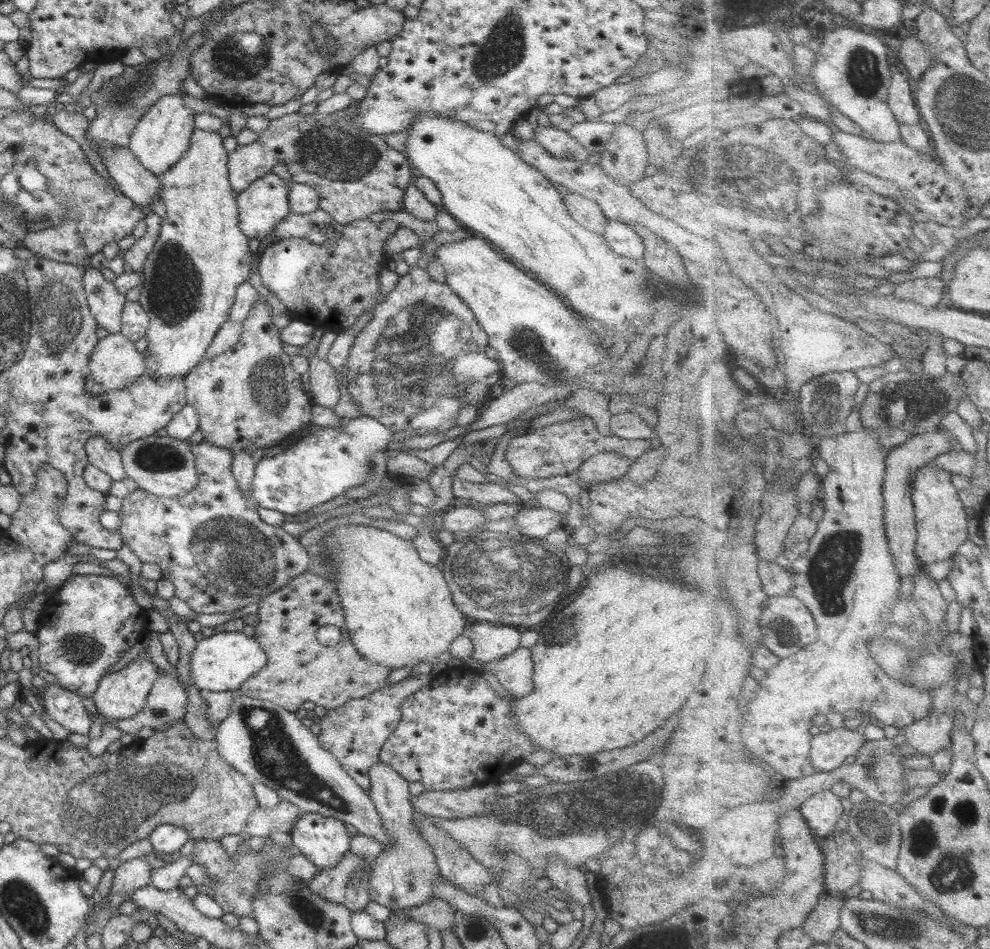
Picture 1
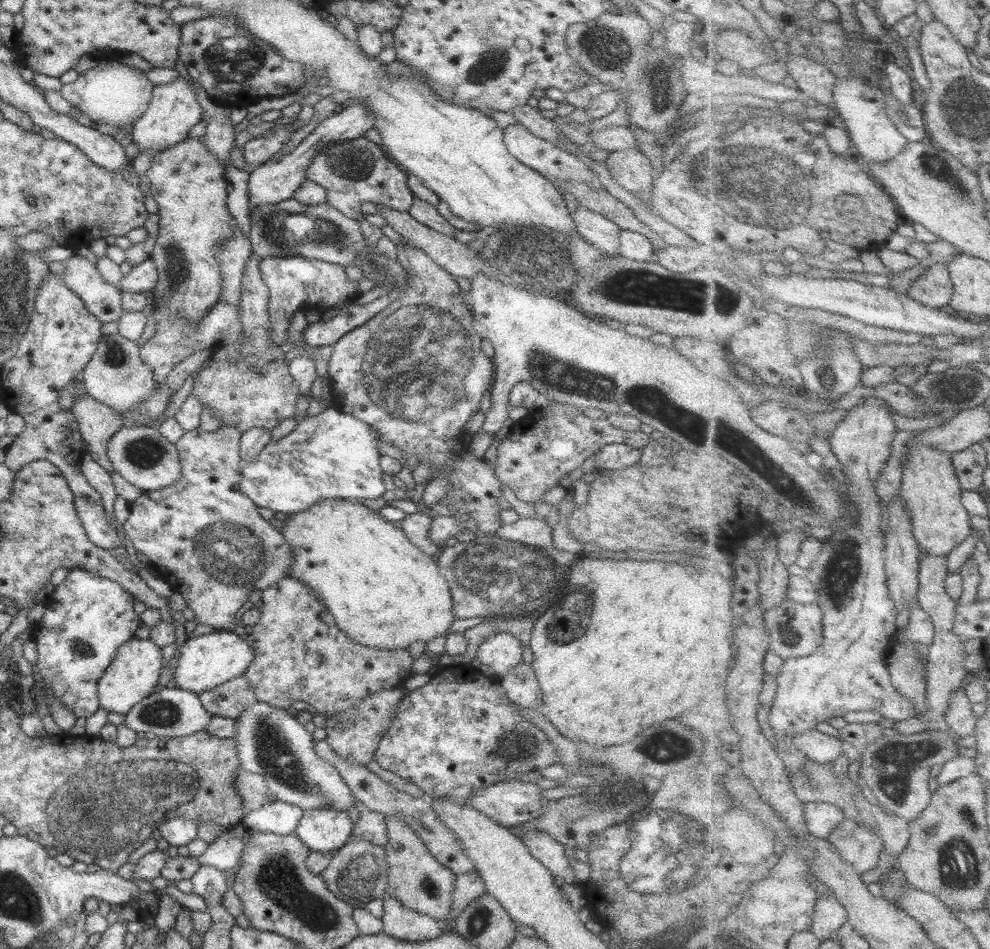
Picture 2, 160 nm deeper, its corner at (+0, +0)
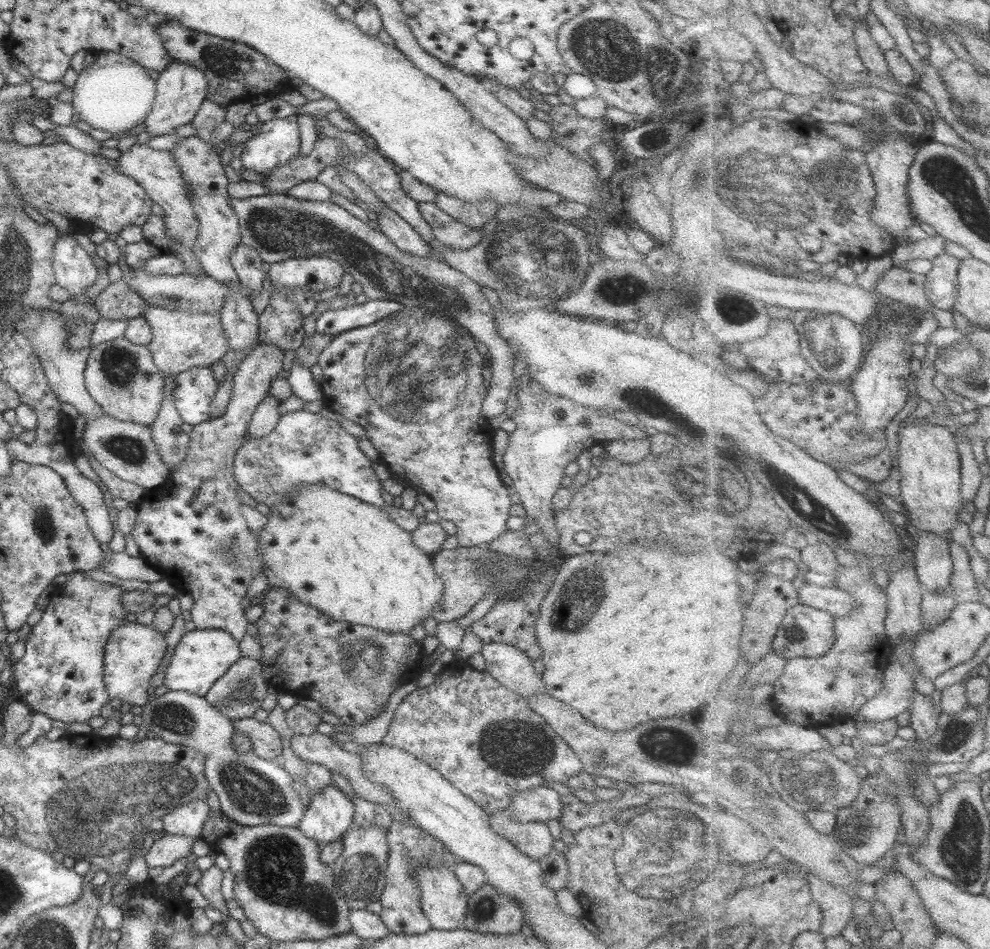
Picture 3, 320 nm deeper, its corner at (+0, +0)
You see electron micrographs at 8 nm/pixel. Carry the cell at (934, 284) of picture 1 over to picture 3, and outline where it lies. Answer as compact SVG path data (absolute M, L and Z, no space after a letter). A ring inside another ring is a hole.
M942 253L935 261L933 271L925 283L926 297L933 307L952 311L961 293L960 267L963 259Z

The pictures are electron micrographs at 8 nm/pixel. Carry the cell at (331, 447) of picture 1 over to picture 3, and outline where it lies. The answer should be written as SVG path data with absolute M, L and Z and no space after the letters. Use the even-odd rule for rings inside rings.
M302 409L298 412L284 414L270 435L247 440L237 449L232 469L241 489L258 503L265 504L270 508L278 502L282 504L296 490L296 487L318 483L326 485L334 492L342 492L346 496L386 510L386 504L382 498L384 490L380 486L382 481L372 469L372 461L360 450L358 440L344 430L340 424L324 418L320 413L312 414L312 412Z

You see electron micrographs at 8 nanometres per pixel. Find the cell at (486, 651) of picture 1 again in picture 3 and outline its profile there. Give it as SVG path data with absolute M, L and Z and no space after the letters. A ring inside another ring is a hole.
M490 643L482 647L481 654L485 659L483 669L489 672L502 686L518 693L525 699L527 696L533 696L533 694L546 693L543 673L536 672L536 669L532 667L533 660L528 658L525 653L522 653L519 648L506 643Z

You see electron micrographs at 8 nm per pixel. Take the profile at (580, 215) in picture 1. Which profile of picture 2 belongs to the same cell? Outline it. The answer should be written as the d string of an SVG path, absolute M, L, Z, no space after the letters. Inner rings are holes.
M578 206L572 218L577 231L585 240L593 244L594 248L608 255L618 254L622 230L617 224L584 206Z

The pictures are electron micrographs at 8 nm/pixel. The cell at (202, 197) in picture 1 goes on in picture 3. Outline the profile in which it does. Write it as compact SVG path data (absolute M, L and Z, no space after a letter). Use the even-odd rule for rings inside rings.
M135 143L130 149L122 151L118 158L118 171L120 173L133 178L153 200L155 204L159 204L165 214L163 215L166 223L167 235L171 238L171 245L168 248L168 253L178 255L179 259L183 260L185 272L191 275L207 275L201 264L192 252L192 247L196 237L198 236L199 222L197 214L192 208L188 198L187 186L182 178L180 168L171 151L155 150L146 143Z

